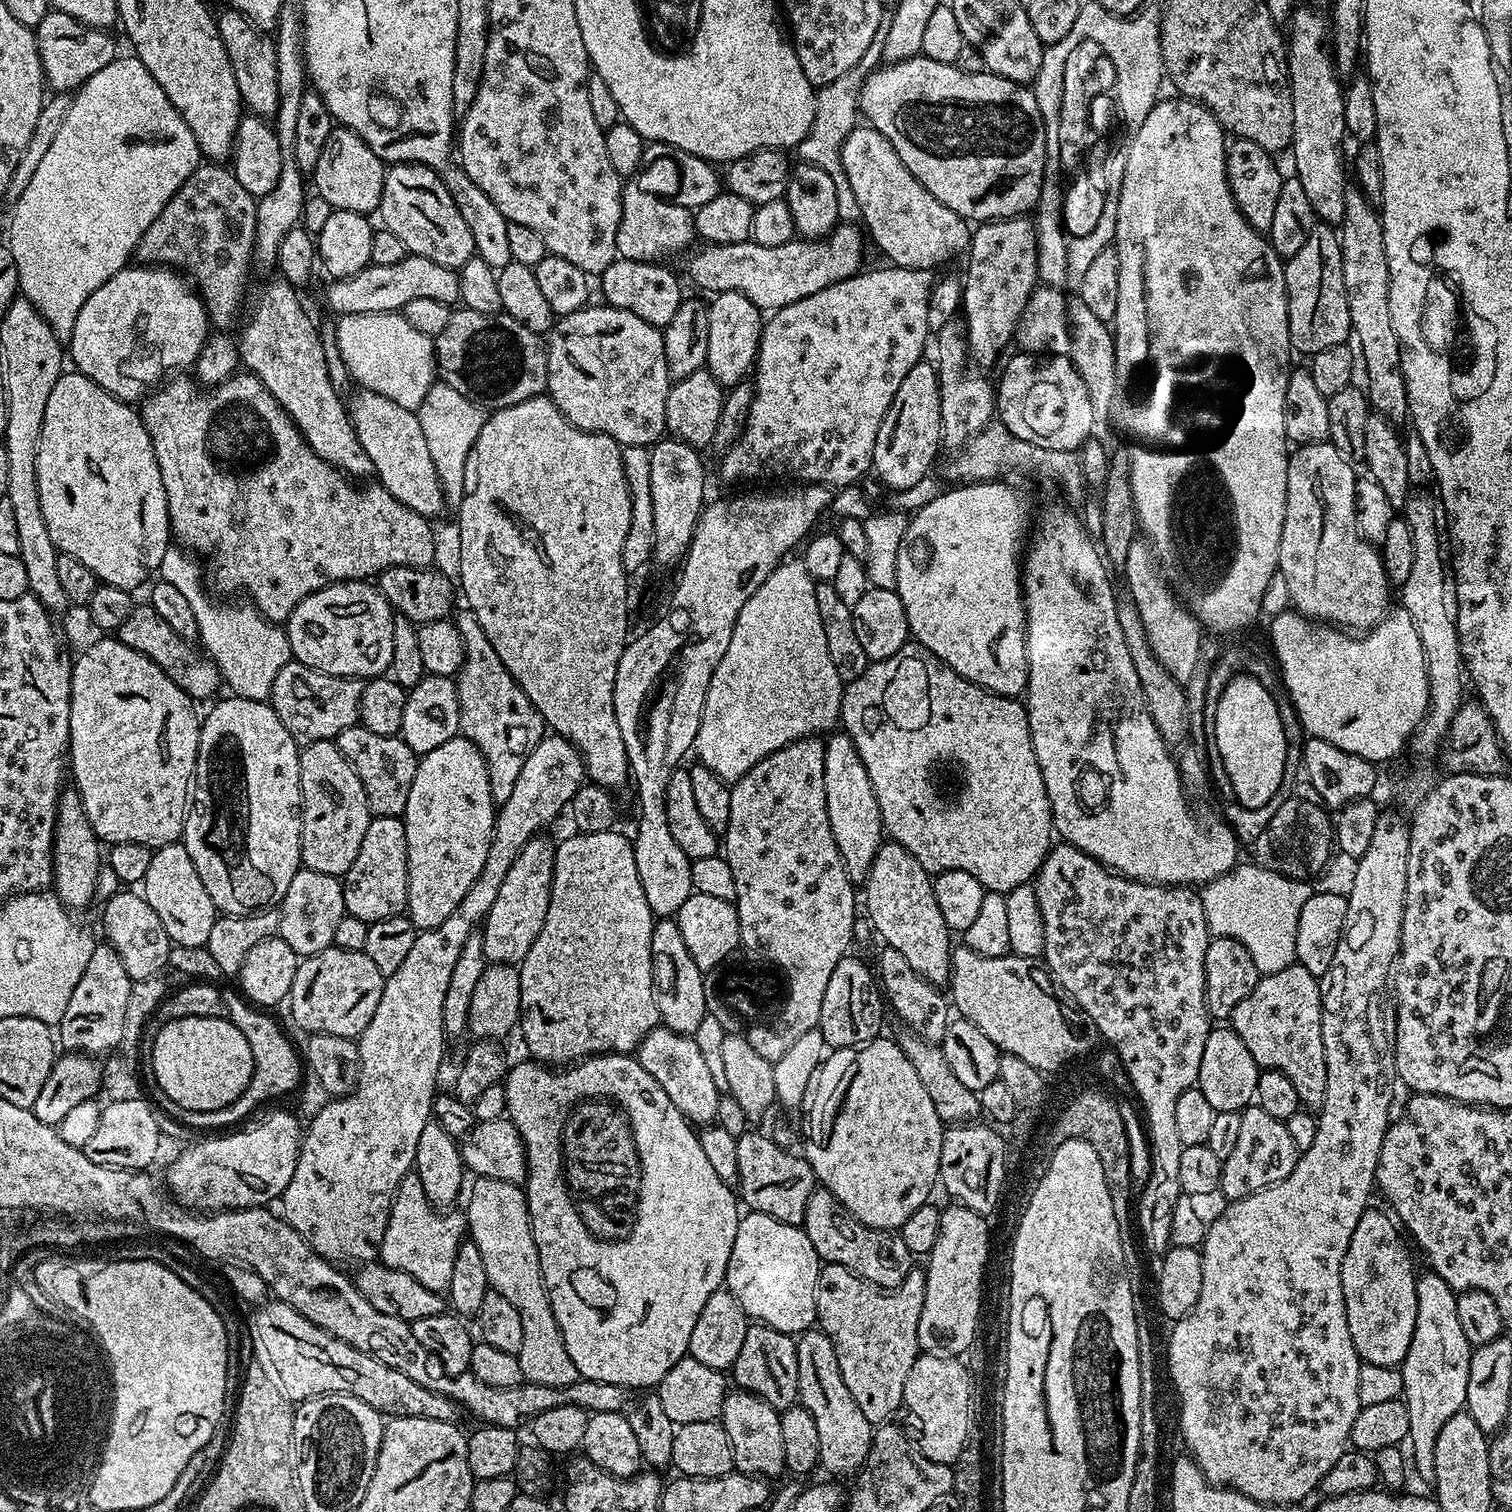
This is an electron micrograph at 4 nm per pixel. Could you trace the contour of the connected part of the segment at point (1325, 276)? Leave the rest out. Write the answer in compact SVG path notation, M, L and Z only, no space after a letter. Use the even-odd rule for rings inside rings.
M1317 223L1302 250L1287 257L1284 281L1288 295L1290 342L1297 353L1315 354L1330 350L1330 346L1349 343L1352 323L1350 306L1346 302L1346 282L1342 278L1340 238L1329 225Z

